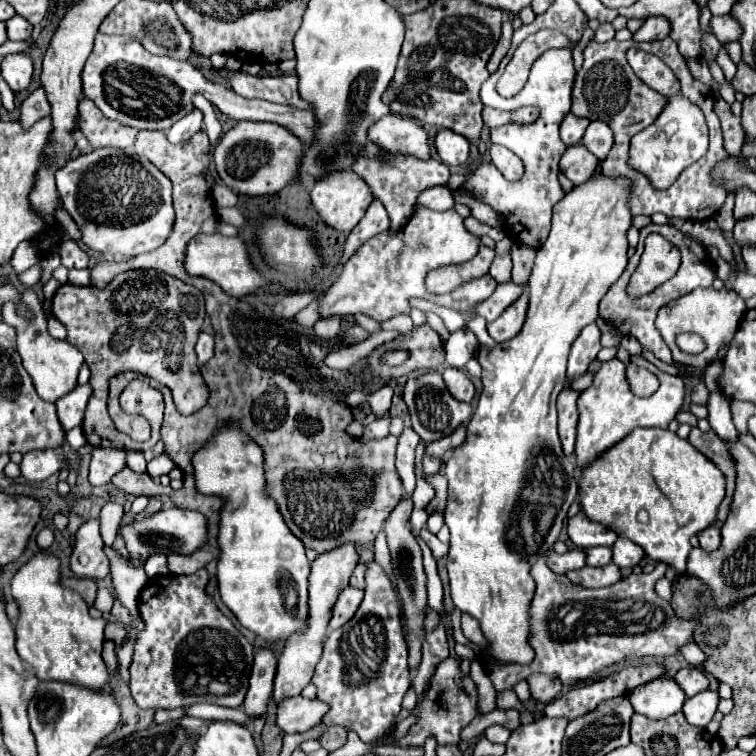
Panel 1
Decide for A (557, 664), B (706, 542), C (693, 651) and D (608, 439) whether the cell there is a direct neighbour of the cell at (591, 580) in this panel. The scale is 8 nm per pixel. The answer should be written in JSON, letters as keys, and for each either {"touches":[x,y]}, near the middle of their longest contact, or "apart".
{"A":{"touches":[590,588]},"B":"apart","C":"apart","D":"apart"}

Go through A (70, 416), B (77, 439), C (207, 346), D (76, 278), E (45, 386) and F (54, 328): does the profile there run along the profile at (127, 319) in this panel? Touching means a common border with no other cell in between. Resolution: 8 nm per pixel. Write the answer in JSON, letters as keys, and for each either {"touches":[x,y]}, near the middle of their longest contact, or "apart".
{"A":{"touches":[87,403]},"B":{"touches":[83,434]},"C":{"touches":[195,350]},"D":{"touches":[78,285]},"E":{"touches":[76,348]},"F":{"touches":[62,324]}}

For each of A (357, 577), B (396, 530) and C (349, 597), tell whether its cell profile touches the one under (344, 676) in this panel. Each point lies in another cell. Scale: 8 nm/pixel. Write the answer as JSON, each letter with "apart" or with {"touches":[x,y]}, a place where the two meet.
{"A":{"touches":[364,577]},"B":{"touches":[403,629]},"C":{"touches":[352,617]}}

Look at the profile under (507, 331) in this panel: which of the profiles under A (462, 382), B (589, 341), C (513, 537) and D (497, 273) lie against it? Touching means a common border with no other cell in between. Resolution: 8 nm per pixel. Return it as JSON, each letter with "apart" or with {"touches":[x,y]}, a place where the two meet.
{"A":"apart","B":"apart","C":{"touches":[524,319]},"D":"apart"}

